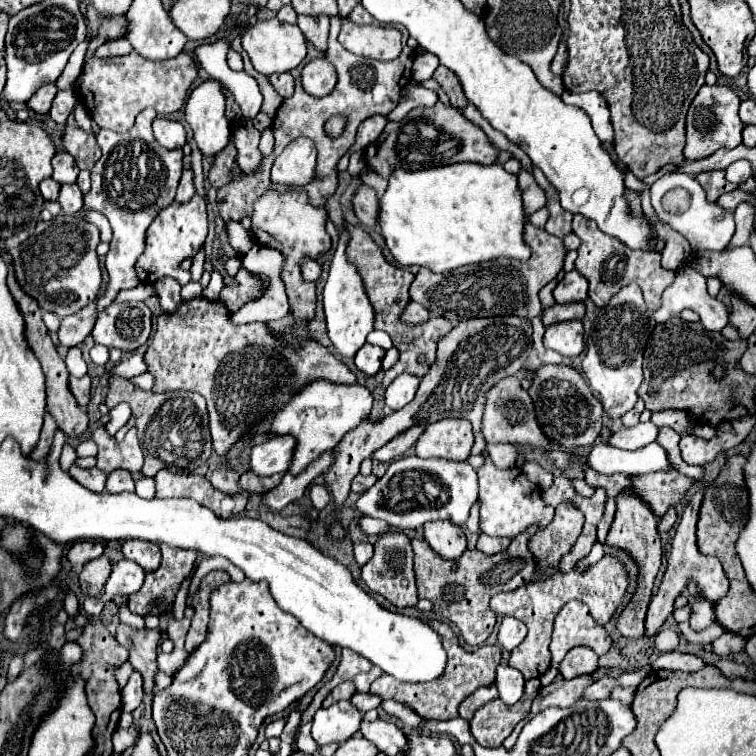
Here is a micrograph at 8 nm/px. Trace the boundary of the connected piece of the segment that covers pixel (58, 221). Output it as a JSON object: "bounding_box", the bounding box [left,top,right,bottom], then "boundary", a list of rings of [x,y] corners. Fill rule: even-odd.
{"bounding_box":[7,216,101,318],"boundary":[[[57,216],[49,222],[39,222],[35,232],[17,248],[7,250],[7,254],[11,256],[15,278],[25,294],[35,298],[41,310],[65,318],[97,300],[101,286],[101,268],[95,254],[97,244],[97,226],[79,216]]]}

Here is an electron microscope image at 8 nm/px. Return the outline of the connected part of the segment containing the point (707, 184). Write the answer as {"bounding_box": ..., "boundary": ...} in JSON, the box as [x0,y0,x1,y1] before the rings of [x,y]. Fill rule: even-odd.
{"bounding_box":[695,172,737,202],"boundary":[[[701,172],[695,176],[695,180],[703,186],[703,190],[707,192],[707,200],[711,200],[711,202],[717,202],[717,198],[721,194],[737,188],[725,180],[725,172]]]}

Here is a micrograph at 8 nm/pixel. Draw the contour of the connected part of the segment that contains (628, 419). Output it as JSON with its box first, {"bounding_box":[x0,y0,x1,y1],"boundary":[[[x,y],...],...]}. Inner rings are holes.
{"bounding_box":[621,398,643,428],"boundary":[[[641,398],[637,400],[637,404],[629,410],[629,412],[625,412],[625,416],[621,416],[621,420],[623,420],[623,424],[629,428],[629,426],[635,426],[635,424],[639,424],[639,414],[643,412],[643,402],[641,402]]]}

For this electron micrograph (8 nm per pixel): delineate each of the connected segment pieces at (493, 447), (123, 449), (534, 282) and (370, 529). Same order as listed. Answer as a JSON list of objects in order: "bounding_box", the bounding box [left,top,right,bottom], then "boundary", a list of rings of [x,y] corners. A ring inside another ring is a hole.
[{"bounding_box":[487,444,517,468],"boundary":[[[487,444],[487,454],[493,458],[493,462],[499,468],[507,468],[511,466],[511,462],[515,462],[517,458],[517,448],[513,444]]]},{"bounding_box":[91,428,143,474],"boundary":[[[97,428],[91,438],[99,446],[97,454],[97,468],[101,468],[105,474],[123,468],[129,472],[139,472],[143,466],[143,452],[139,446],[137,432],[131,428],[121,444],[117,444],[115,438],[107,434],[105,428]]]},{"bounding_box":[411,222,567,324],"boundary":[[[525,222],[523,236],[525,244],[531,248],[529,260],[521,262],[513,258],[495,258],[493,262],[461,266],[441,274],[421,268],[411,284],[411,300],[423,304],[427,310],[431,310],[431,314],[447,318],[451,324],[487,316],[521,316],[533,320],[543,312],[537,294],[563,270],[567,250],[559,238],[551,236],[543,228],[533,226],[531,222]]]},{"bounding_box":[361,516,391,536],"boundary":[[[363,516],[361,518],[361,530],[367,534],[367,536],[381,536],[381,534],[387,534],[391,528],[387,522],[381,522],[377,518],[369,518],[369,516]]]}]

